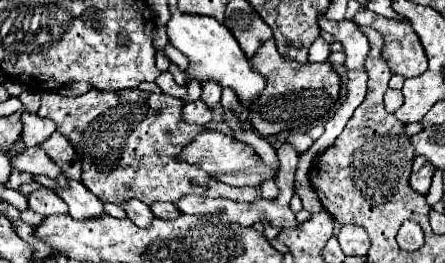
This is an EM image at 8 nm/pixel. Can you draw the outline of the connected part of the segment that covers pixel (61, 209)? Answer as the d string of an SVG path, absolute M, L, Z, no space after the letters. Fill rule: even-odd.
M46 187L36 189L34 193L28 195L28 205L32 211L40 213L40 215L66 215L68 213L68 205L52 191Z

